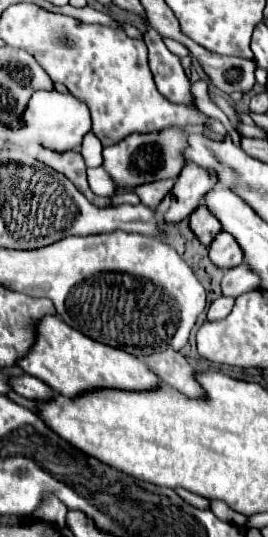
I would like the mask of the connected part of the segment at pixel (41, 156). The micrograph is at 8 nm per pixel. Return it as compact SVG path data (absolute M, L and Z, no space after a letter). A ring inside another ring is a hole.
M41 149L37 153L37 159L45 165L49 165L51 169L57 169L59 173L63 173L91 203L99 205L99 207L109 207L109 205L123 205L123 203L131 203L137 205L139 197L135 193L119 193L115 197L99 197L95 195L89 185L87 185L87 175L85 175L85 163L79 151L67 151L67 153L53 153L47 149Z

